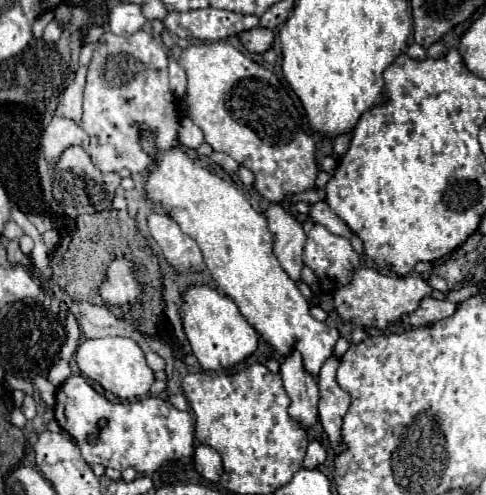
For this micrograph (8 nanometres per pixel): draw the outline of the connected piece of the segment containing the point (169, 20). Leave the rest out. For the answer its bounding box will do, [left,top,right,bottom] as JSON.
[162,8,260,40]

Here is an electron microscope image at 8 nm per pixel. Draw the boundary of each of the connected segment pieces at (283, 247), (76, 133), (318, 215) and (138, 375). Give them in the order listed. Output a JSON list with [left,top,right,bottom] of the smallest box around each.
[[266,204,304,280],[42,116,88,166],[310,202,352,238],[76,336,154,400]]

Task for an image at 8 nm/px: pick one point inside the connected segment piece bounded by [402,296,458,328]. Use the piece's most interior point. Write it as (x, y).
(431, 310)

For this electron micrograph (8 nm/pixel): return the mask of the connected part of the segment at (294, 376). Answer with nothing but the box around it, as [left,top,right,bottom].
[280,352,318,430]

